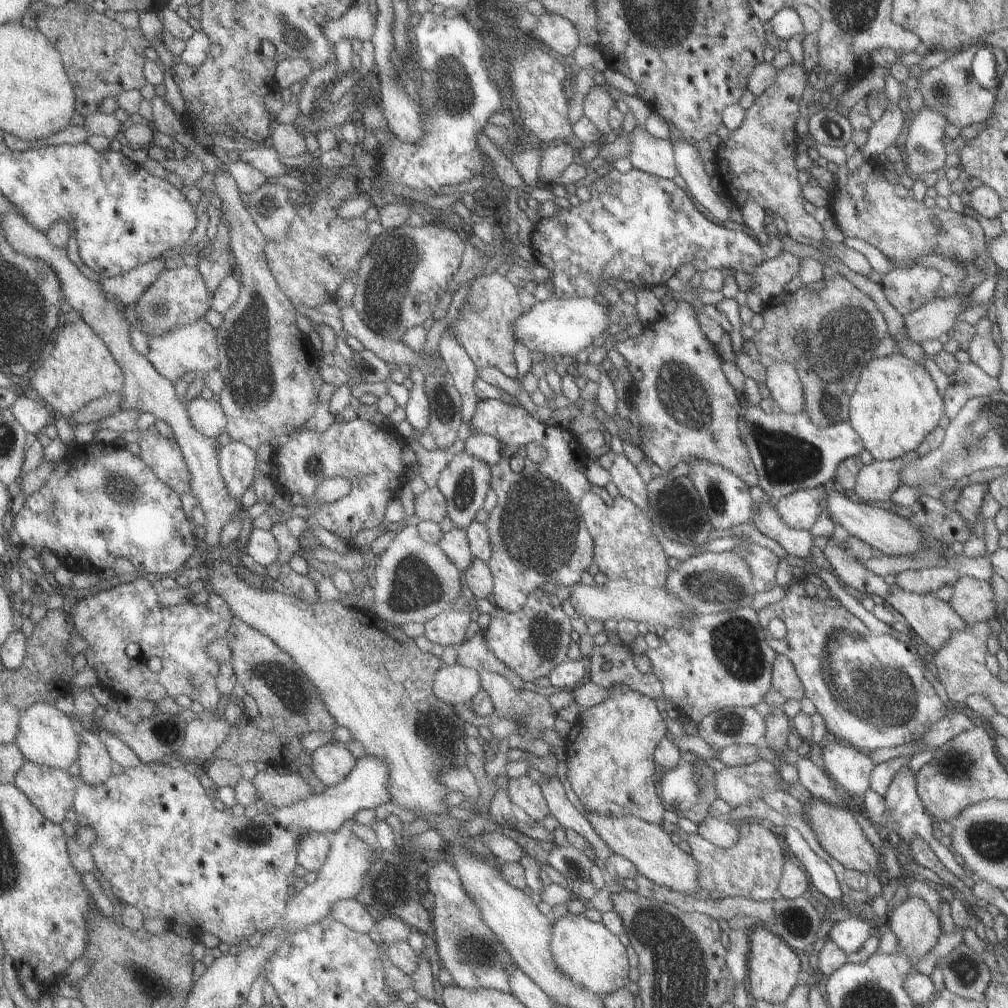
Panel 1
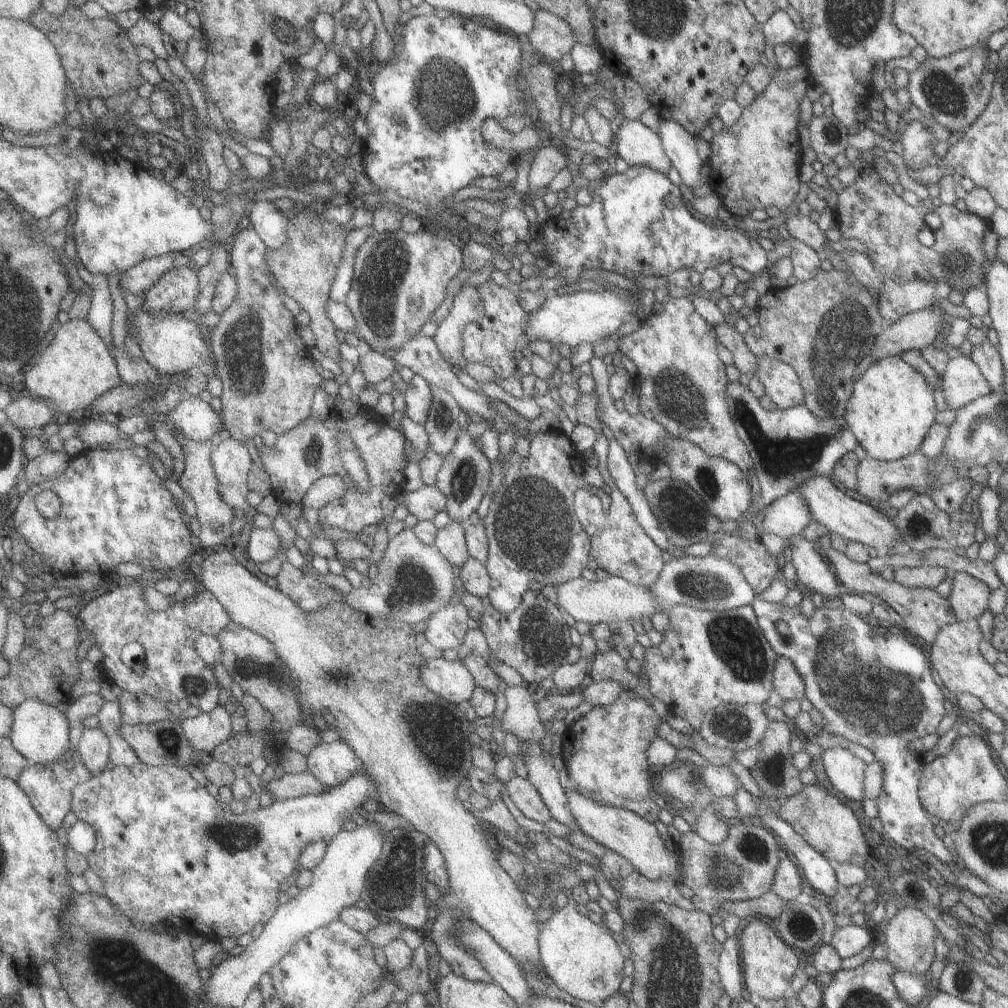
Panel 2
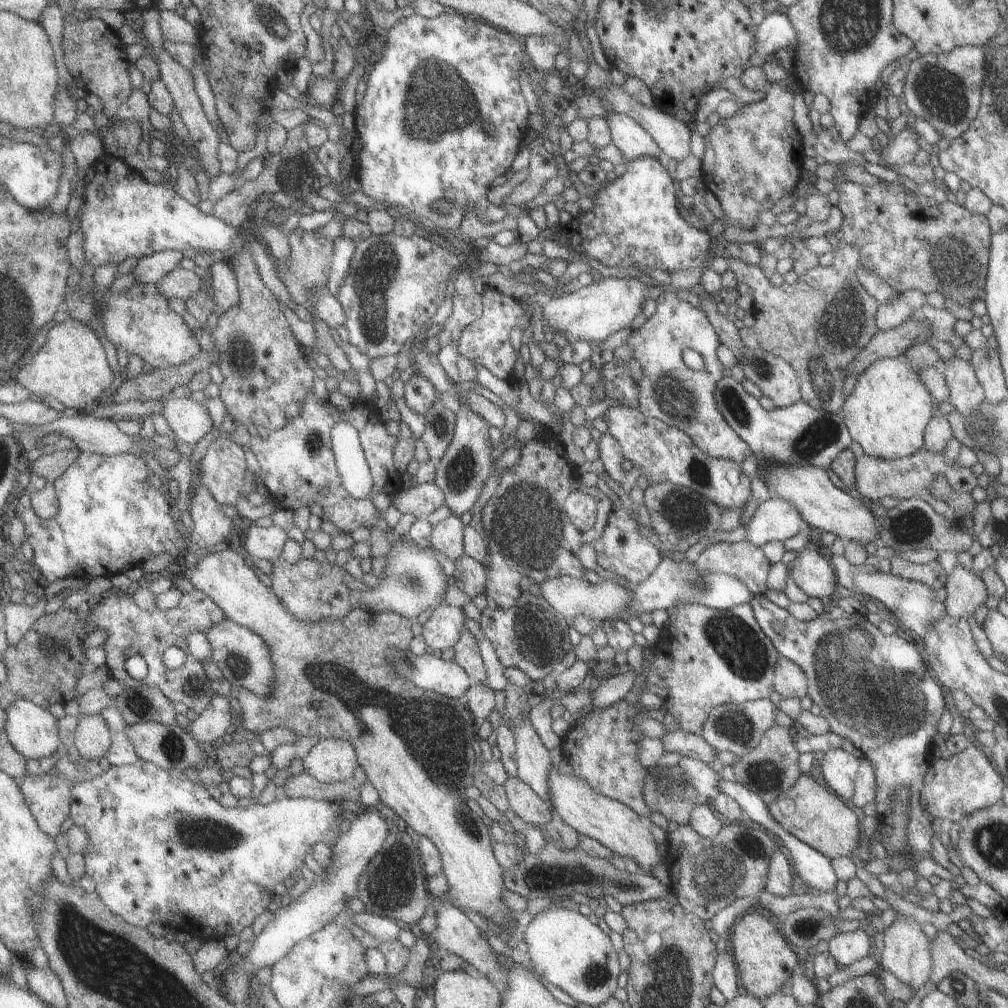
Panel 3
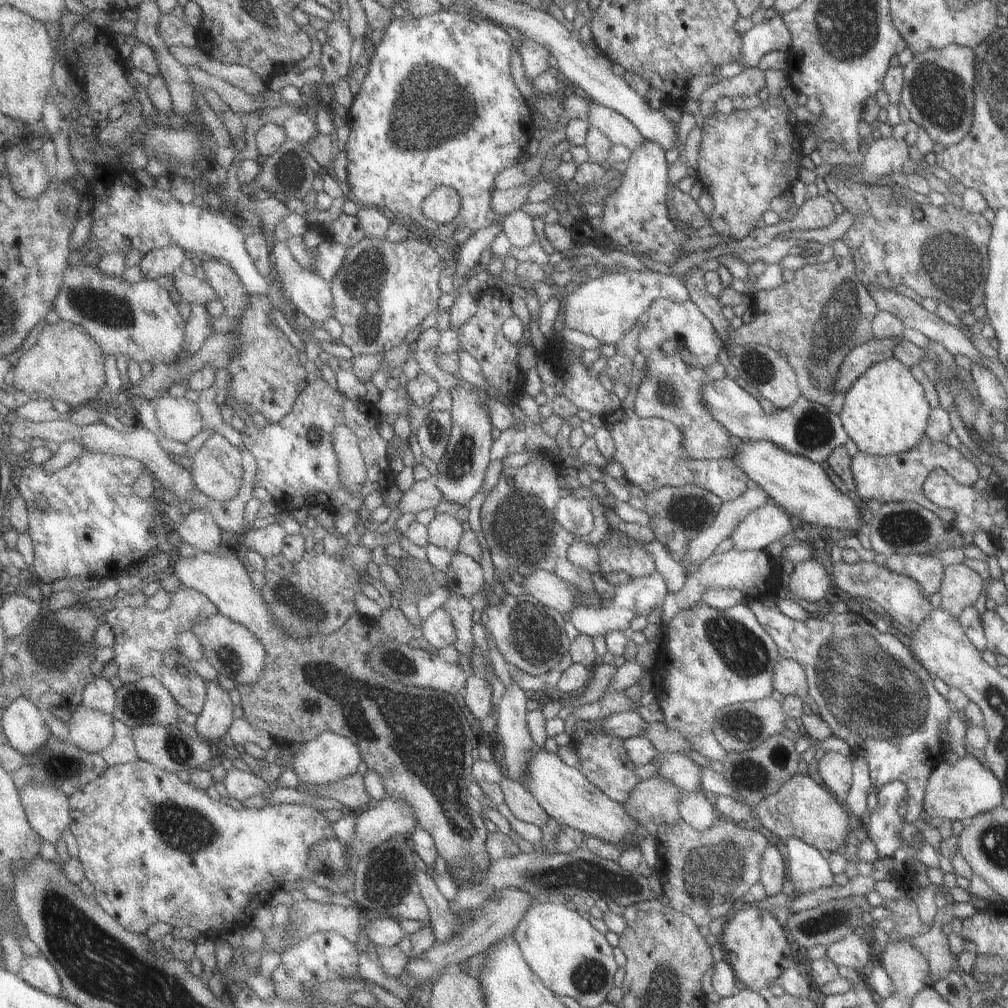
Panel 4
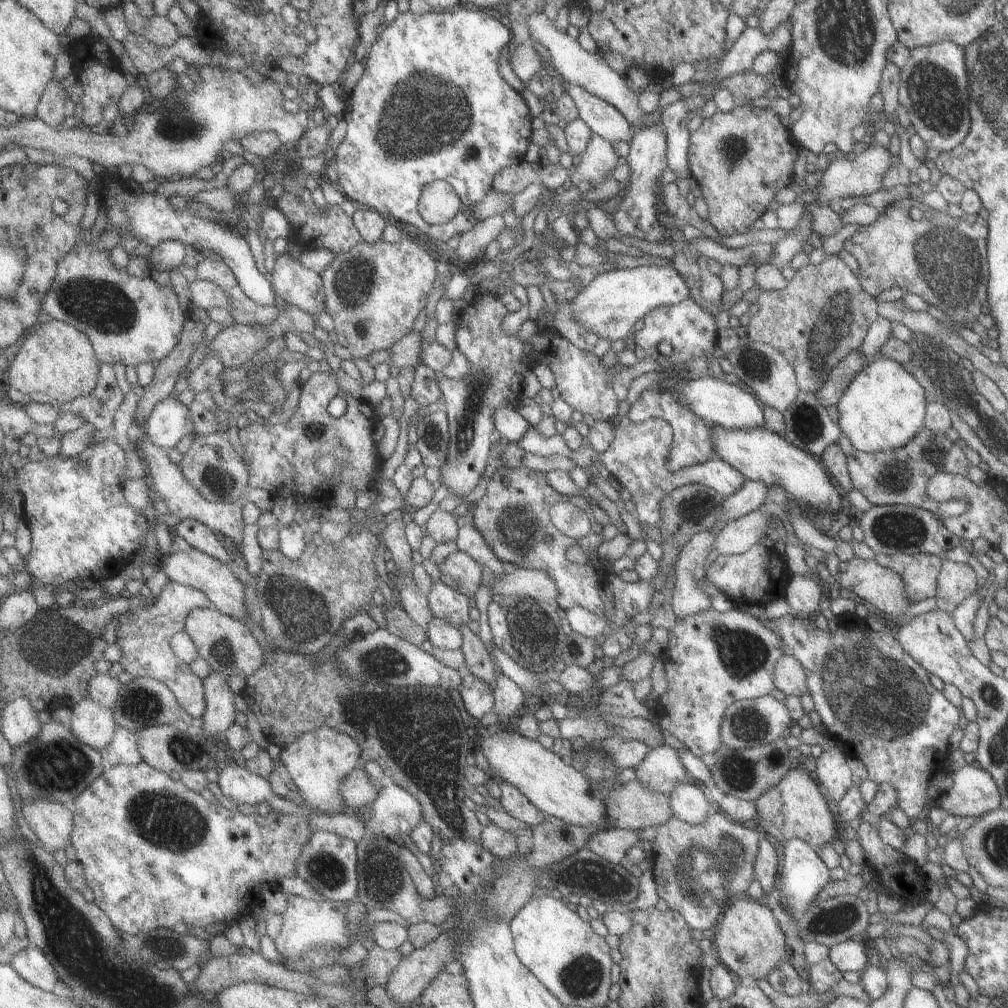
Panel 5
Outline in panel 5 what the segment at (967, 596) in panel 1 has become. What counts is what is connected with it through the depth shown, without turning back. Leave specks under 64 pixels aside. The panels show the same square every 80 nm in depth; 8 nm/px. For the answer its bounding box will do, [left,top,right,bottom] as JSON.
[936,556,976,613]

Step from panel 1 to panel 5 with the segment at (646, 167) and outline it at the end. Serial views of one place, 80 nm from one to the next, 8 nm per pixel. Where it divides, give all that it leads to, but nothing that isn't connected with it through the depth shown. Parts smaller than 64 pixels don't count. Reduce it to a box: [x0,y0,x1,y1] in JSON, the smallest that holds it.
[558,83,636,144]

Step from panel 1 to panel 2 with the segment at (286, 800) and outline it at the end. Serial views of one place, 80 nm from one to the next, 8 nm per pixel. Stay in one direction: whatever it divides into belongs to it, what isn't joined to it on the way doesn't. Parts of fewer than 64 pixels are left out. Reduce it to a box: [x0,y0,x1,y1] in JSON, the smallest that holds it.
[263,771,331,800]

